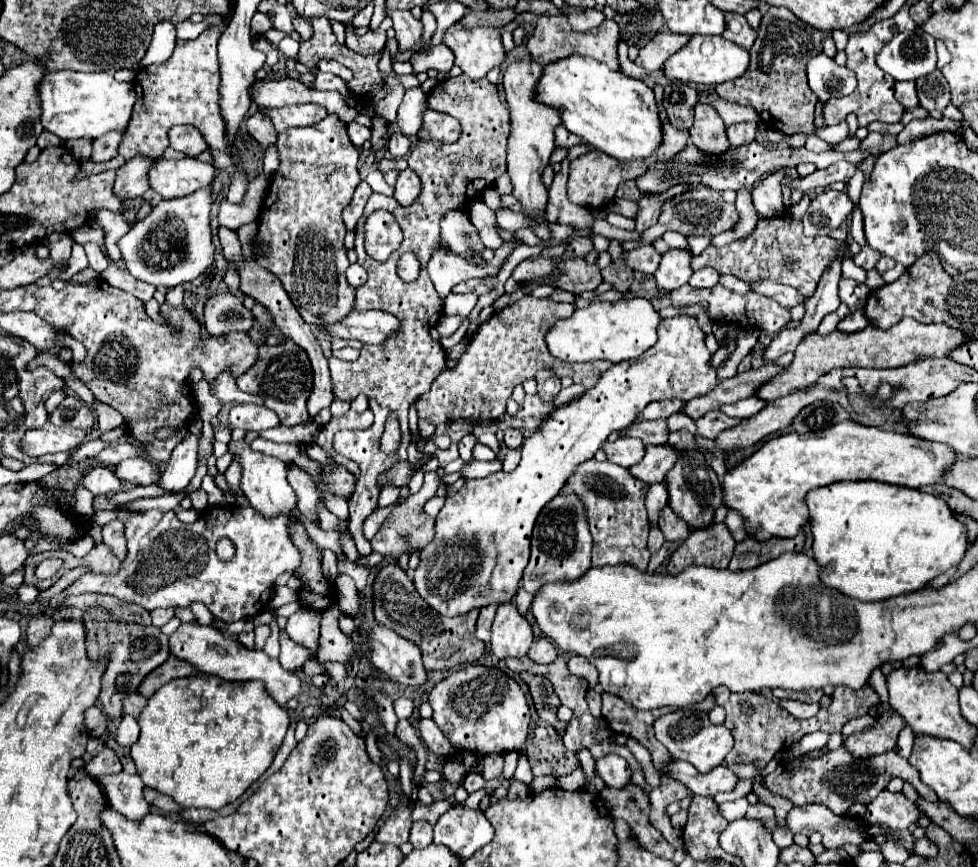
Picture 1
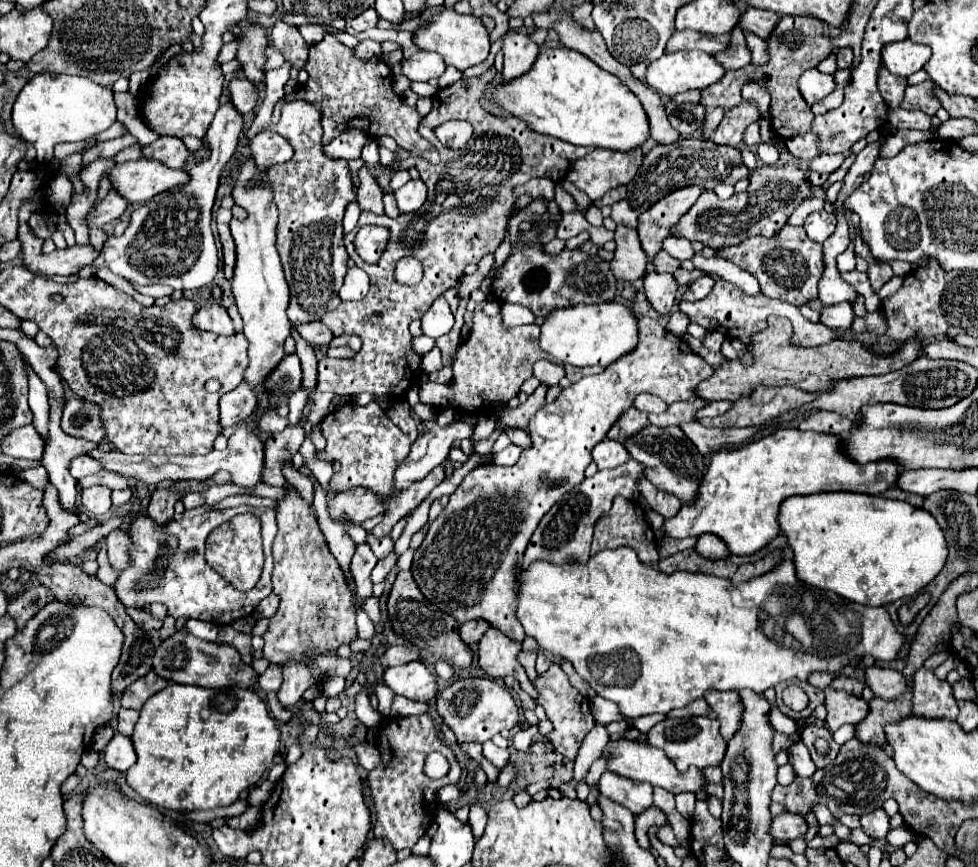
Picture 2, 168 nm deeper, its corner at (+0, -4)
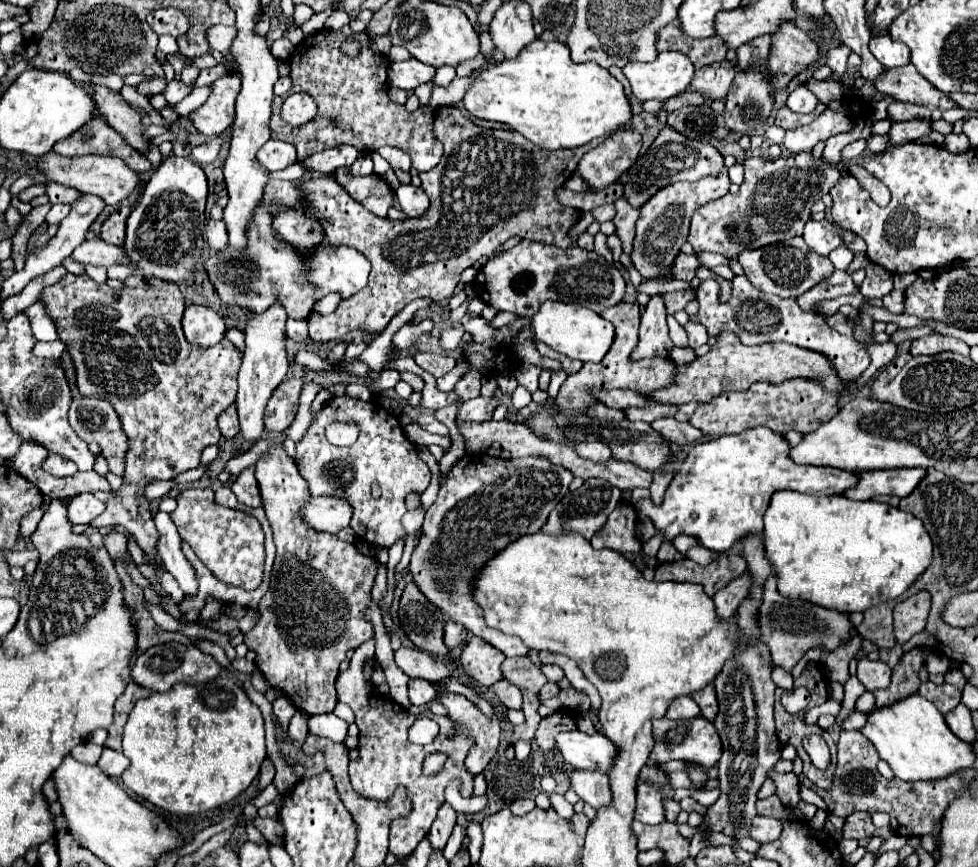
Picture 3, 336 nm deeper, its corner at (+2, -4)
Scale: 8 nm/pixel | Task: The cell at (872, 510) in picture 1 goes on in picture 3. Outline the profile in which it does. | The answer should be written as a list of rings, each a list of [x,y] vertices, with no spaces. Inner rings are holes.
[[[792,490],[772,494],[764,512],[764,552],[778,578],[778,592],[790,600],[804,600],[814,606],[844,614],[864,612],[880,602],[898,598],[928,568],[932,540],[924,524],[898,508],[882,502],[856,502],[844,496],[808,496]]]

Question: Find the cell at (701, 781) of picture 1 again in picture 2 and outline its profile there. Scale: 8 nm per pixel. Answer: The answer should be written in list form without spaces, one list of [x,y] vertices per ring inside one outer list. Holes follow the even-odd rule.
[[[616,740],[610,742],[604,750],[604,756],[612,756],[612,762],[608,766],[608,770],[614,770],[626,778],[638,780],[638,782],[648,782],[652,786],[660,786],[664,790],[668,790],[670,794],[680,794],[680,792],[704,792],[706,788],[706,778],[702,774],[702,770],[698,768],[690,768],[686,772],[680,772],[670,758],[666,758],[666,754],[650,744],[640,744],[640,742],[632,742],[632,740]]]

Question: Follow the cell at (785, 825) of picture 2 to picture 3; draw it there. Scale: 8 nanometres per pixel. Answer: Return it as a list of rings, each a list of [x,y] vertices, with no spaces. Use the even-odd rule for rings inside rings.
[[[756,816],[756,818],[752,818],[750,836],[756,842],[760,842],[760,844],[776,840],[780,836],[780,820],[770,818],[770,816]]]

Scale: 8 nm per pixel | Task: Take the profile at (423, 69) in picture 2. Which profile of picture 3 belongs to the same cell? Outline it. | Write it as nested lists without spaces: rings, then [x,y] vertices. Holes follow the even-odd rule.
[[[410,58],[406,62],[390,64],[388,84],[402,90],[414,90],[416,86],[430,82],[434,78],[434,72],[436,72],[434,66],[424,66],[422,62],[416,62],[414,58]]]

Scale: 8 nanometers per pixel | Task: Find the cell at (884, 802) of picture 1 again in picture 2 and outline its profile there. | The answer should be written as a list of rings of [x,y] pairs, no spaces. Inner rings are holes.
[[[884,808],[864,814],[860,822],[862,822],[862,830],[872,838],[886,838],[886,834],[890,832],[890,816],[886,814]]]

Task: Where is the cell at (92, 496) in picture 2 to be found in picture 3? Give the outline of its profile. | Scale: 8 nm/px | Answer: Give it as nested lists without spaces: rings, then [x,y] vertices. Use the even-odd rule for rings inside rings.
[[[80,494],[66,504],[70,524],[90,524],[96,516],[104,512],[104,502],[94,498],[94,494]]]

